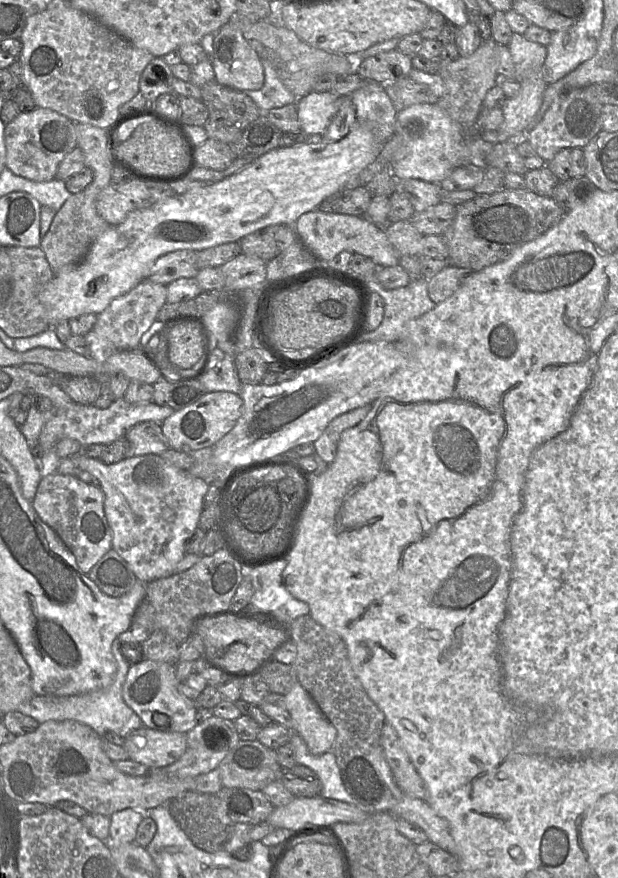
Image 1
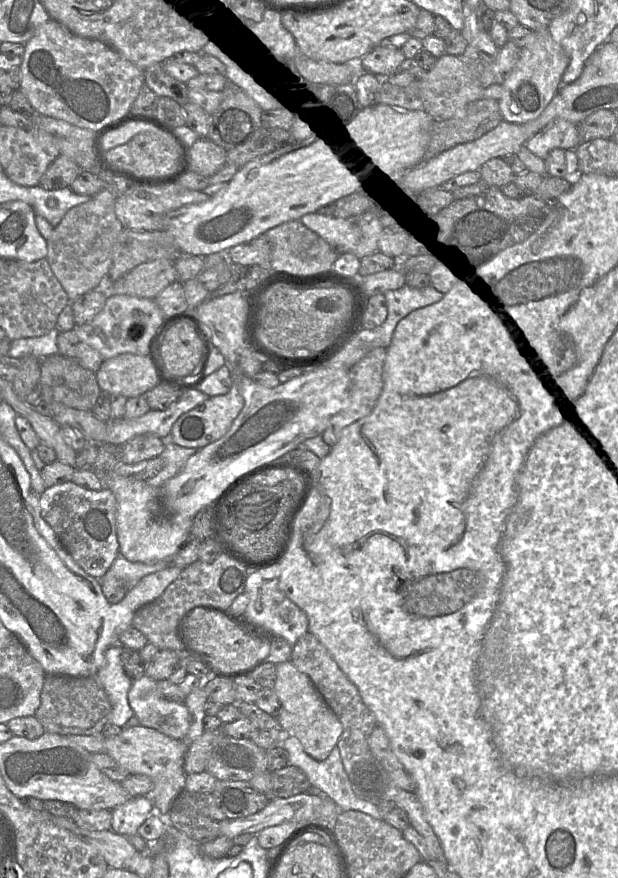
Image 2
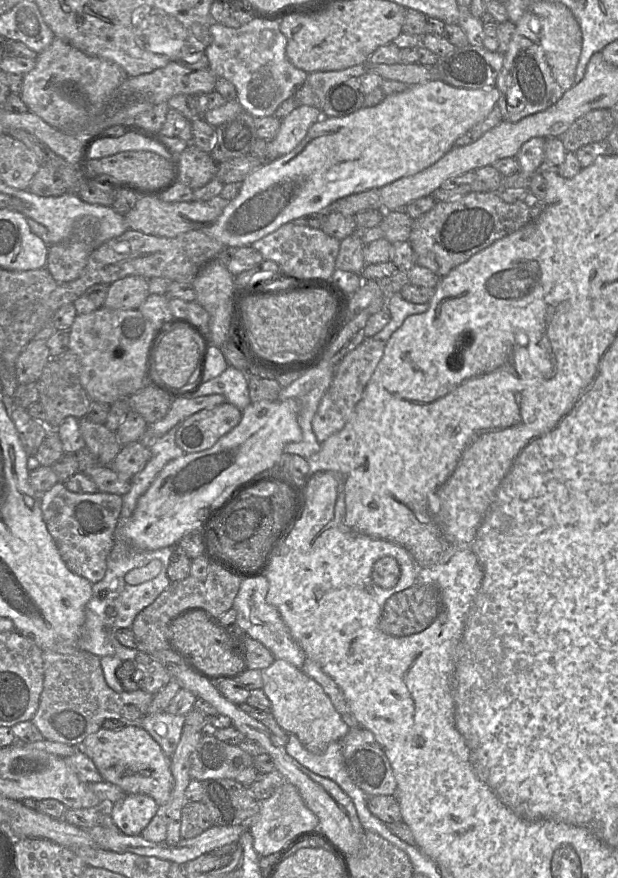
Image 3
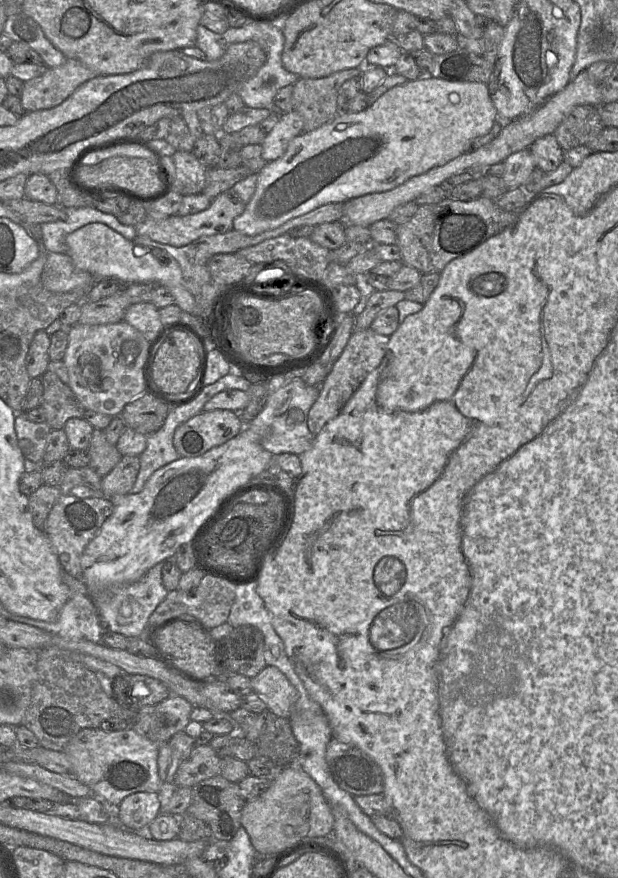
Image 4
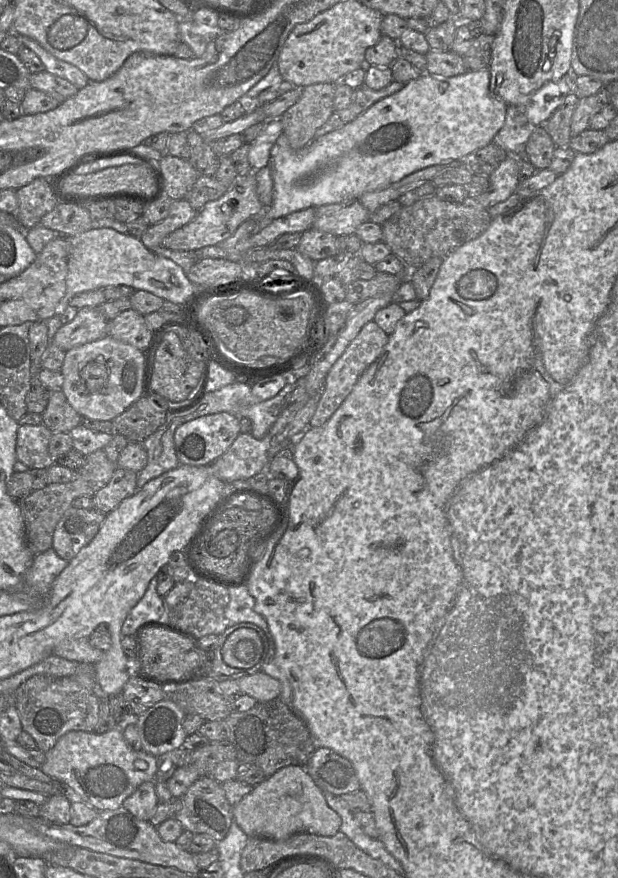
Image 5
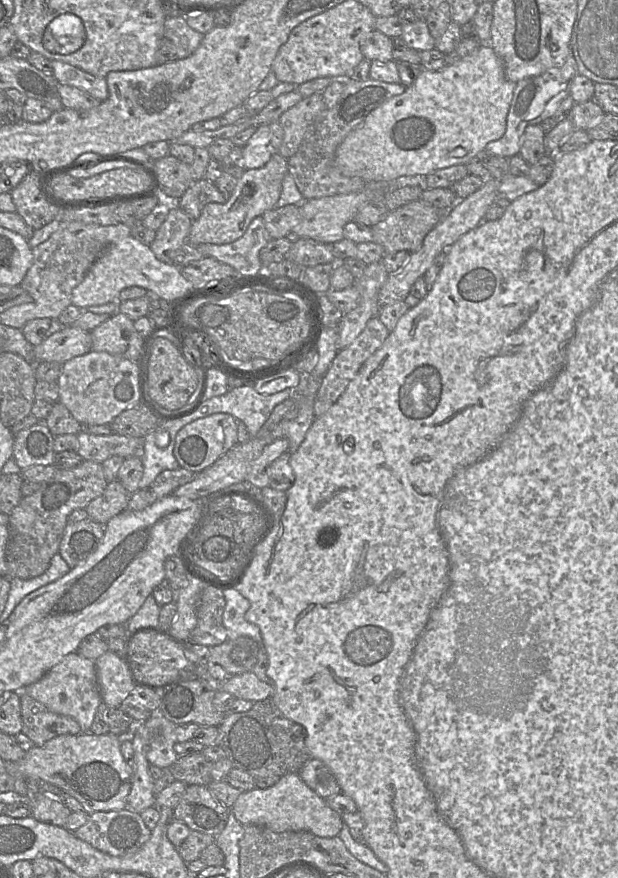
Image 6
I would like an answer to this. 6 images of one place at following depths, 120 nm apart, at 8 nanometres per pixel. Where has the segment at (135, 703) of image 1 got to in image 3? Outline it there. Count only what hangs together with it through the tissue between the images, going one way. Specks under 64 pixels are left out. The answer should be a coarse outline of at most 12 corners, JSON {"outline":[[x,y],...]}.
{"outline":[[167,711],[145,715],[145,729],[171,758],[185,716]]}

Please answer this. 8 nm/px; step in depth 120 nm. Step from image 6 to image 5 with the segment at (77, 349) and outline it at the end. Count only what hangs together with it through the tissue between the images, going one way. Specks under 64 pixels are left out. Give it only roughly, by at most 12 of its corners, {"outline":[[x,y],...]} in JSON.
{"outline":[[97,308],[78,309],[52,343],[67,352],[107,336]]}

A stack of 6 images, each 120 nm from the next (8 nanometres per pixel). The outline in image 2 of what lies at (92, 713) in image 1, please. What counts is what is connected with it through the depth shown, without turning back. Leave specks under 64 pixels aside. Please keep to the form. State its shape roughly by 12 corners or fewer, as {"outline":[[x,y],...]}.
{"outline":[[113,645],[94,675],[111,711],[89,729],[44,727],[45,732],[101,736],[106,724],[123,727],[133,715],[128,692],[133,680]]}

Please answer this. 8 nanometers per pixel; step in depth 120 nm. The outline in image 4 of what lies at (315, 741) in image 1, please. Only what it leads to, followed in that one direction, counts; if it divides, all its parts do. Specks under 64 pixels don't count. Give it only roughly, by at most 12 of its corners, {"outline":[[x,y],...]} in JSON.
{"outline":[[267,665],[251,686],[271,712],[290,717],[298,691]]}

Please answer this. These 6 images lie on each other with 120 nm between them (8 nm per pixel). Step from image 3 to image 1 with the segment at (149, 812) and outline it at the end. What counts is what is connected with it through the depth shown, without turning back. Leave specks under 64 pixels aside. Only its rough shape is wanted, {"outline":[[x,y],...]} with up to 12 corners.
{"outline":[[132,808],[110,816],[109,849],[134,842],[144,812]]}

